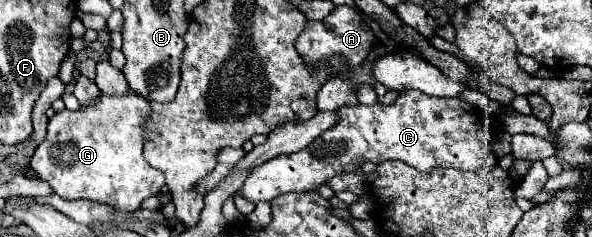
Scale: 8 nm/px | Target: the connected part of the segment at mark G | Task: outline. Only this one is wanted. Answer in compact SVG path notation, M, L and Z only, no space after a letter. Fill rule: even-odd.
M128 90L122 96L110 96L100 92L98 100L92 102L90 106L82 106L78 110L62 110L56 112L54 118L48 122L48 134L46 140L36 148L30 168L46 180L54 192L66 200L76 200L76 198L86 198L94 202L108 204L120 212L136 212L140 210L140 204L158 194L160 188L164 186L164 174L156 168L152 168L144 160L144 124L148 122L152 108L150 102L136 96L132 90Z

